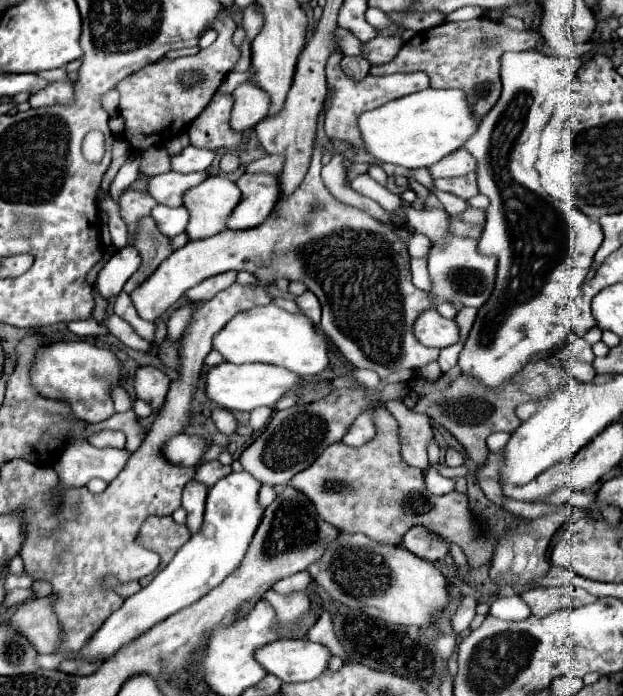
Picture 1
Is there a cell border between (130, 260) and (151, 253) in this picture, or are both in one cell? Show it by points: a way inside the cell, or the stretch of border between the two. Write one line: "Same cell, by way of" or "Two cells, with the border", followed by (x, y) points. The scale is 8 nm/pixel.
Two cells, with the border (123, 291), (123, 287), (126, 285), (126, 282), (130, 279), (130, 276), (134, 274), (134, 272), (140, 267), (141, 264), (141, 256), (135, 245)

